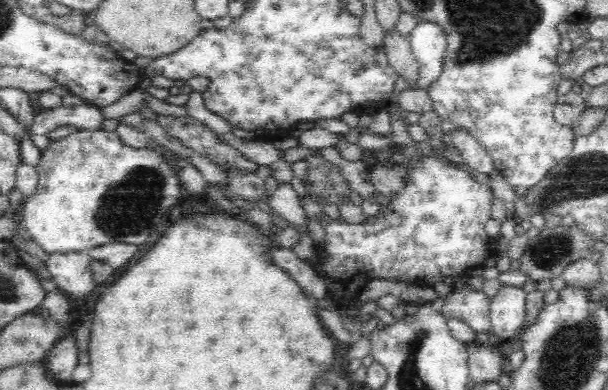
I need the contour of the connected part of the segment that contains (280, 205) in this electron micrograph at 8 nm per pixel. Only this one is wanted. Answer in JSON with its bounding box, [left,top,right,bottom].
[269,182,307,231]

